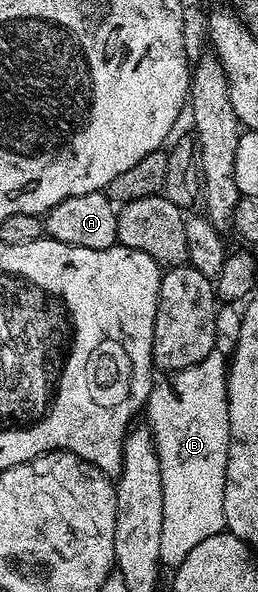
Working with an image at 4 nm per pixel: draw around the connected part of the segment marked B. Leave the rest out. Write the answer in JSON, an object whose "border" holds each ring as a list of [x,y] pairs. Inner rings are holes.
{"border":[[[215,350],[208,354],[208,358],[204,358],[200,362],[196,362],[196,366],[185,368],[179,372],[169,373],[166,380],[159,379],[155,383],[154,389],[150,392],[150,397],[146,399],[144,416],[147,416],[148,427],[154,434],[154,446],[158,451],[158,461],[160,462],[160,482],[164,490],[164,528],[160,534],[160,558],[163,565],[167,569],[177,570],[184,558],[196,546],[200,546],[200,542],[204,542],[204,538],[212,538],[212,534],[220,534],[226,531],[226,519],[224,518],[224,486],[226,485],[226,467],[228,466],[228,446],[230,445],[230,419],[228,418],[228,401],[226,400],[226,377],[228,375],[228,356]]]}

